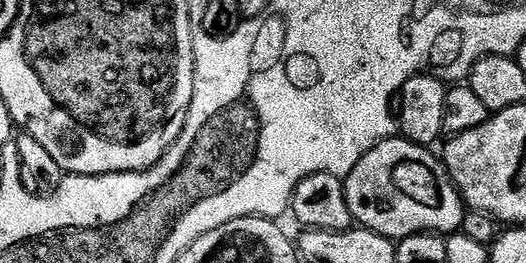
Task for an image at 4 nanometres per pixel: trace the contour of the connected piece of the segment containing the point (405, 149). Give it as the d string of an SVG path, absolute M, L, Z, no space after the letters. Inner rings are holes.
M404 137L384 139L375 145L343 179L354 220L364 230L394 241L426 233L445 237L456 232L467 214L465 200L457 192L444 162L433 153Z

